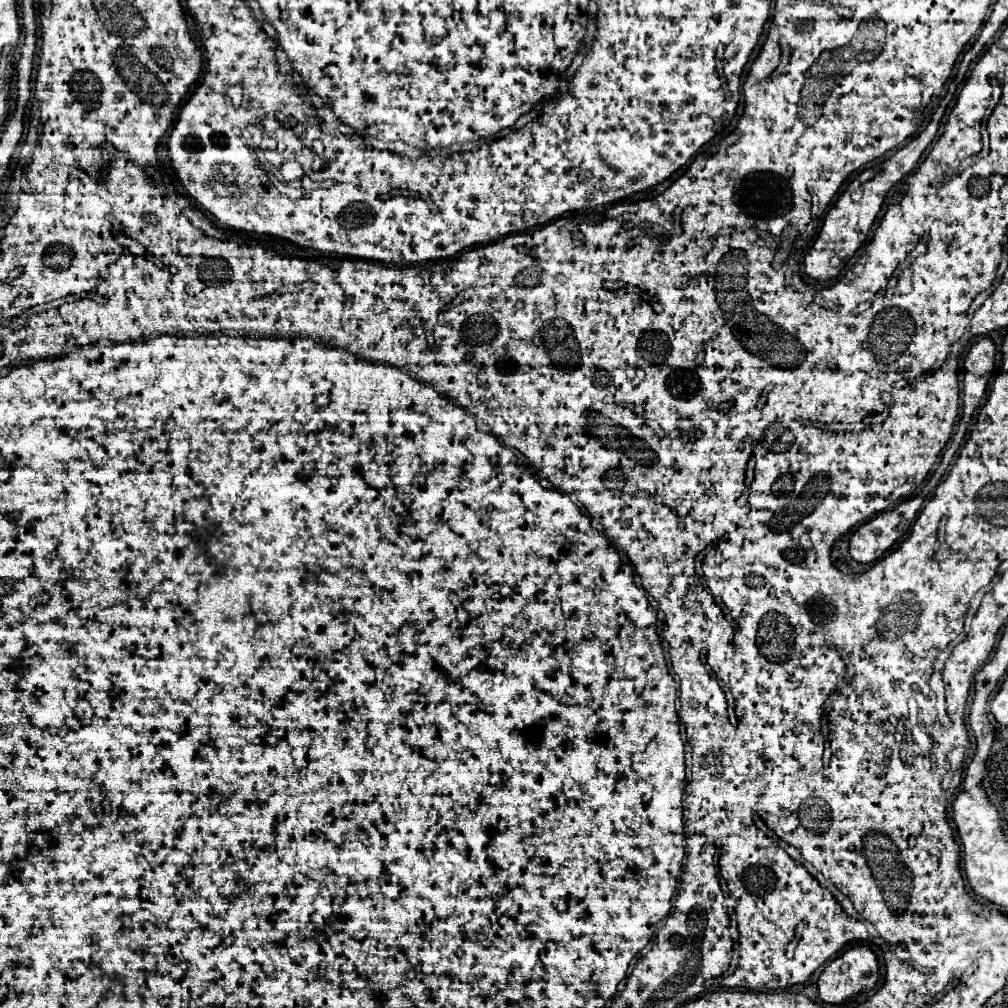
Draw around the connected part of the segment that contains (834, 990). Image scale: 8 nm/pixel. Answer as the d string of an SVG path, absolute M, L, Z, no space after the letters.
M854 946L834 958L818 978L820 1000L842 1004L860 990L874 988L878 980L878 960L868 946Z

